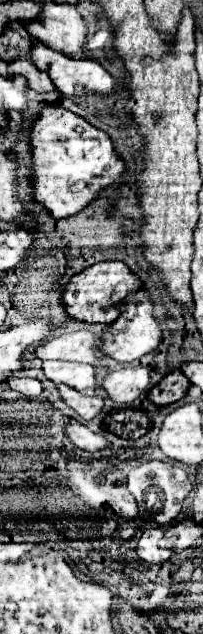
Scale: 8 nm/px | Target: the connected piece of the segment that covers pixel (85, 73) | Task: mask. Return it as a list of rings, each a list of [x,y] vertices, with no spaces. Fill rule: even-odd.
[[[33,41],[29,59],[39,71],[47,71],[55,87],[67,97],[87,93],[107,95],[113,91],[115,79],[93,59],[67,57],[41,41]]]

